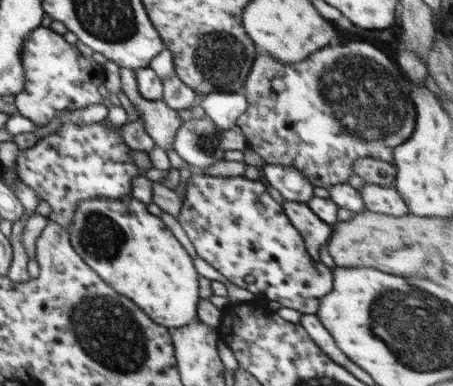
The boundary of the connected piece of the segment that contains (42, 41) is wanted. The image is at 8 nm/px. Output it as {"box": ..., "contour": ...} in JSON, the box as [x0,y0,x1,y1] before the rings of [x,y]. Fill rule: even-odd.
{"box":[16,25,104,125],"contour":[[[39,25],[24,41],[22,65],[26,85],[16,95],[20,115],[36,125],[47,125],[62,110],[80,110],[101,104],[104,72],[101,66],[80,53],[75,45],[68,44],[62,35]]]}

